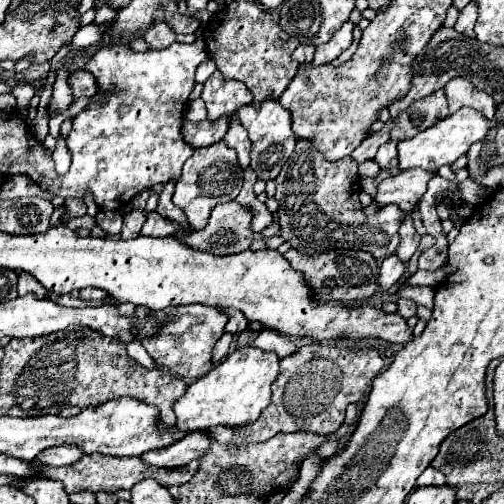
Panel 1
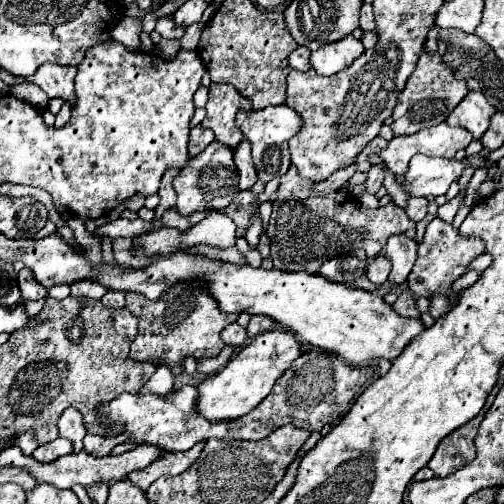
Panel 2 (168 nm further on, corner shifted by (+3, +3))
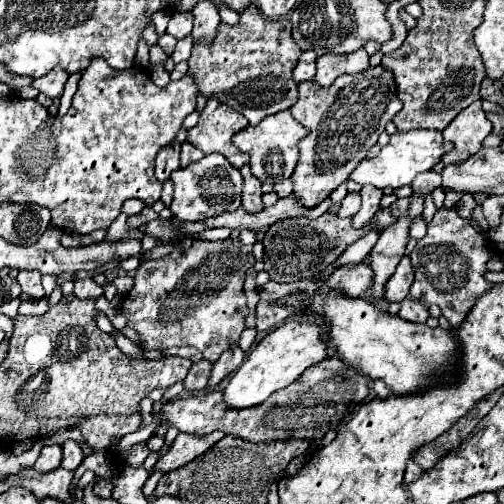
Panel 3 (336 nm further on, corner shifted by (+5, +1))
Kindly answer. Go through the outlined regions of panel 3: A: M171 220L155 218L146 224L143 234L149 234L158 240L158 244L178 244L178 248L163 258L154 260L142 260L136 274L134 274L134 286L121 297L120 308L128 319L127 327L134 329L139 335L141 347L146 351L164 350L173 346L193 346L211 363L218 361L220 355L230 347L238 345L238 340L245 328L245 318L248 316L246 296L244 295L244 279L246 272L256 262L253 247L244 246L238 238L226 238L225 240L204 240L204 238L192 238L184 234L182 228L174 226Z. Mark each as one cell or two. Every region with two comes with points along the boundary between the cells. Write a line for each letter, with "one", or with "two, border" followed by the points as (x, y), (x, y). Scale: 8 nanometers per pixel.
A: one

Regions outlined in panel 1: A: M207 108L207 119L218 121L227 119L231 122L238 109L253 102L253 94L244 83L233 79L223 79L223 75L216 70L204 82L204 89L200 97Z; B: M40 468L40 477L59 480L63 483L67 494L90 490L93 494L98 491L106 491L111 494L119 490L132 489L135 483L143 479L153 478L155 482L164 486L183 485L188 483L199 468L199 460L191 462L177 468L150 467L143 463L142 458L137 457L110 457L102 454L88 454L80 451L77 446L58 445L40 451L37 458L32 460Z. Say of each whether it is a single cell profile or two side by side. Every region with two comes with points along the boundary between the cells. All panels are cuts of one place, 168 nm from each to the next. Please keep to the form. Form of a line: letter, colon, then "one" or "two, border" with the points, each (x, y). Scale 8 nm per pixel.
A: one
B: two, border (84, 452), (76, 461), (65, 466), (49, 466), (36, 459)

